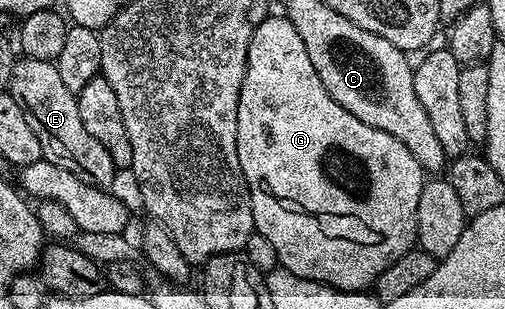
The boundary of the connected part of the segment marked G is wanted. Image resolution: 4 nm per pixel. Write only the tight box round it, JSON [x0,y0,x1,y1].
[236,16,426,292]

